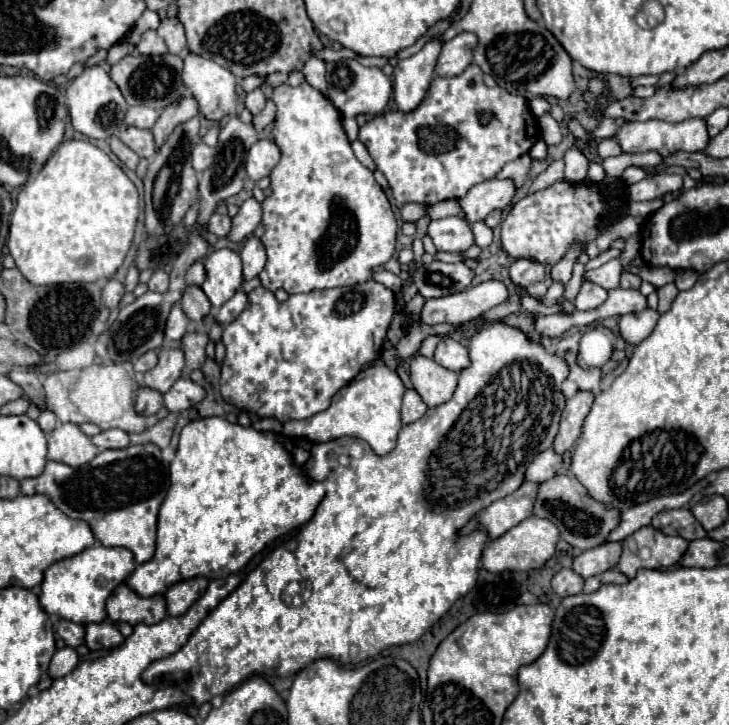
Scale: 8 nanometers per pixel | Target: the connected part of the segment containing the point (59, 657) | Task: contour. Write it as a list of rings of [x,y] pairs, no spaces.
[[[64,648],[64,650],[58,650],[54,656],[52,656],[52,662],[50,662],[50,670],[48,674],[52,678],[62,678],[66,674],[70,674],[78,664],[78,654],[74,648]]]

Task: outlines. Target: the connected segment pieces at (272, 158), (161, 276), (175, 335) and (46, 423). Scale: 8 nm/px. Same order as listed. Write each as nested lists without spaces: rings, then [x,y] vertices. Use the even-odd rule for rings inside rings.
[[[258,140],[248,156],[246,162],[246,172],[252,180],[260,180],[264,176],[268,176],[272,172],[272,168],[278,164],[280,160],[280,148],[276,146],[274,140]]]
[[[164,270],[154,272],[150,282],[148,282],[148,290],[152,290],[152,292],[166,292],[168,290],[168,274]]]
[[[176,304],[174,308],[172,308],[172,312],[170,312],[170,318],[168,318],[168,324],[166,324],[166,338],[168,340],[180,340],[184,334],[186,334],[186,330],[188,330],[188,324],[190,324],[190,320],[188,320],[188,316],[182,312],[182,308],[180,308],[180,304]]]
[[[44,410],[44,412],[40,414],[40,418],[38,418],[38,424],[40,424],[40,428],[42,428],[42,432],[44,432],[44,434],[50,434],[50,432],[56,428],[58,418],[56,418],[52,412]]]

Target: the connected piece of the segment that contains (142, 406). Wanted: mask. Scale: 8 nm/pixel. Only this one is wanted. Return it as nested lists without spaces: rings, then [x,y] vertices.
[[[140,388],[136,394],[136,402],[134,402],[134,410],[138,414],[144,416],[152,416],[158,414],[158,410],[162,408],[162,394],[154,392],[150,388]]]

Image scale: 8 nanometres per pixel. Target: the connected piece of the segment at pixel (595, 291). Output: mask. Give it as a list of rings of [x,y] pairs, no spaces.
[[[584,282],[580,292],[574,298],[574,308],[576,310],[594,310],[606,300],[606,296],[608,296],[608,292],[604,288],[598,288],[598,284]]]

